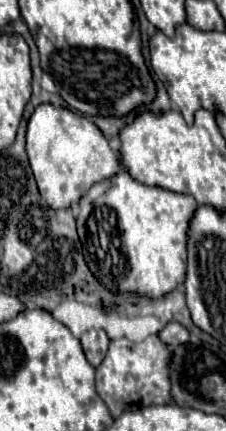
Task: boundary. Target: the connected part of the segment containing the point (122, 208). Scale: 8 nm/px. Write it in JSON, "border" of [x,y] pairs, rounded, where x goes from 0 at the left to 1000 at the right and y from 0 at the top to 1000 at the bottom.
{"border":[[[527,394],[509,408],[429,422],[367,450],[350,464],[341,538],[367,571],[367,594],[394,626],[482,668],[535,677],[615,677],[677,691],[704,691],[757,677],[792,654],[819,650],[827,622],[827,524],[872,483],[845,450],[792,450],[730,441],[712,432],[650,432],[588,418],[553,394]]]}

